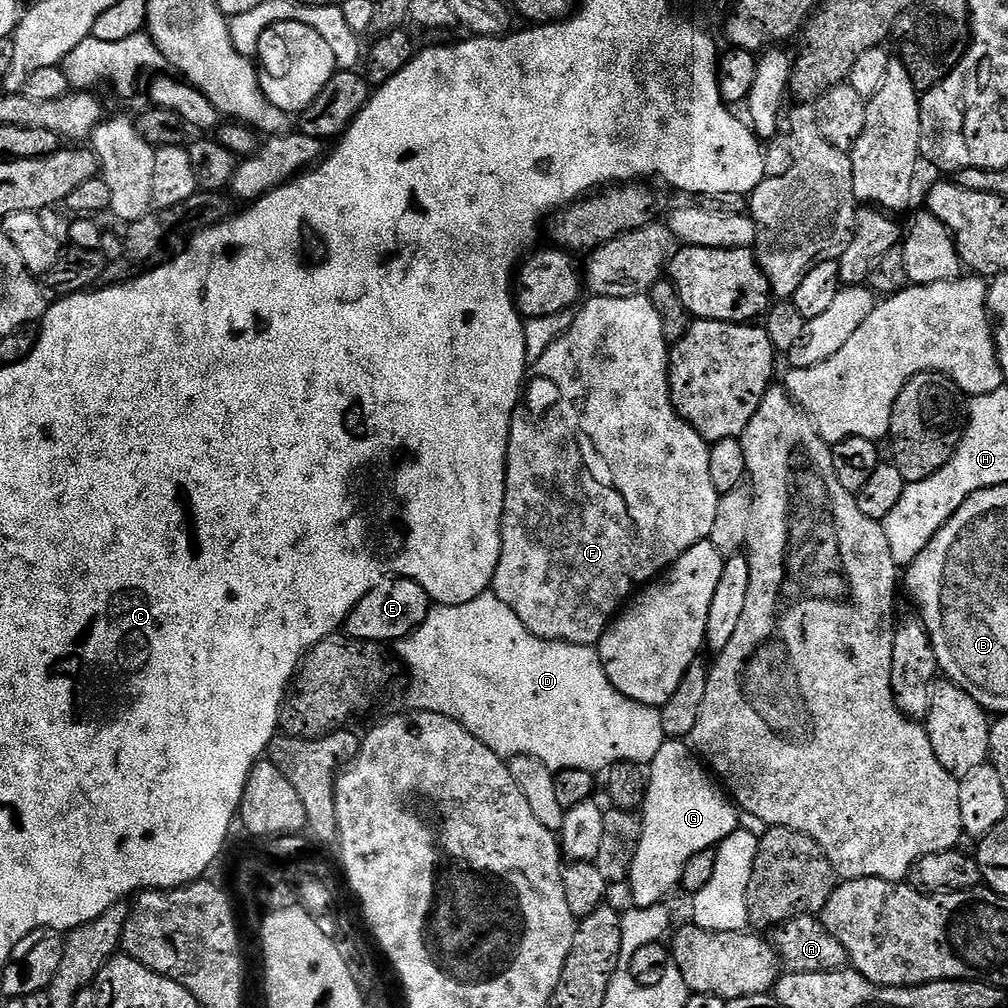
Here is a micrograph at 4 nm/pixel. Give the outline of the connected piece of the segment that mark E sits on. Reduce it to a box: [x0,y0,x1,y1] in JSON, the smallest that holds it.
[343,576,434,646]

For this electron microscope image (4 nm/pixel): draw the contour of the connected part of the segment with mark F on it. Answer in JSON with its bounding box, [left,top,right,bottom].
[491,295,722,645]

